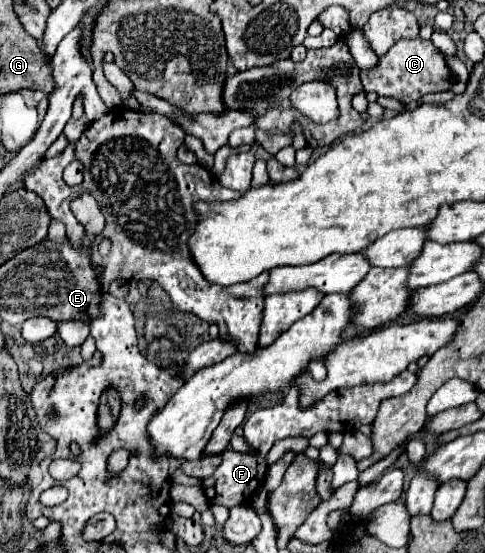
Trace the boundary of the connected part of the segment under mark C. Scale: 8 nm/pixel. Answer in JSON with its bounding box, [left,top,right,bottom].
[361,37,455,103]

